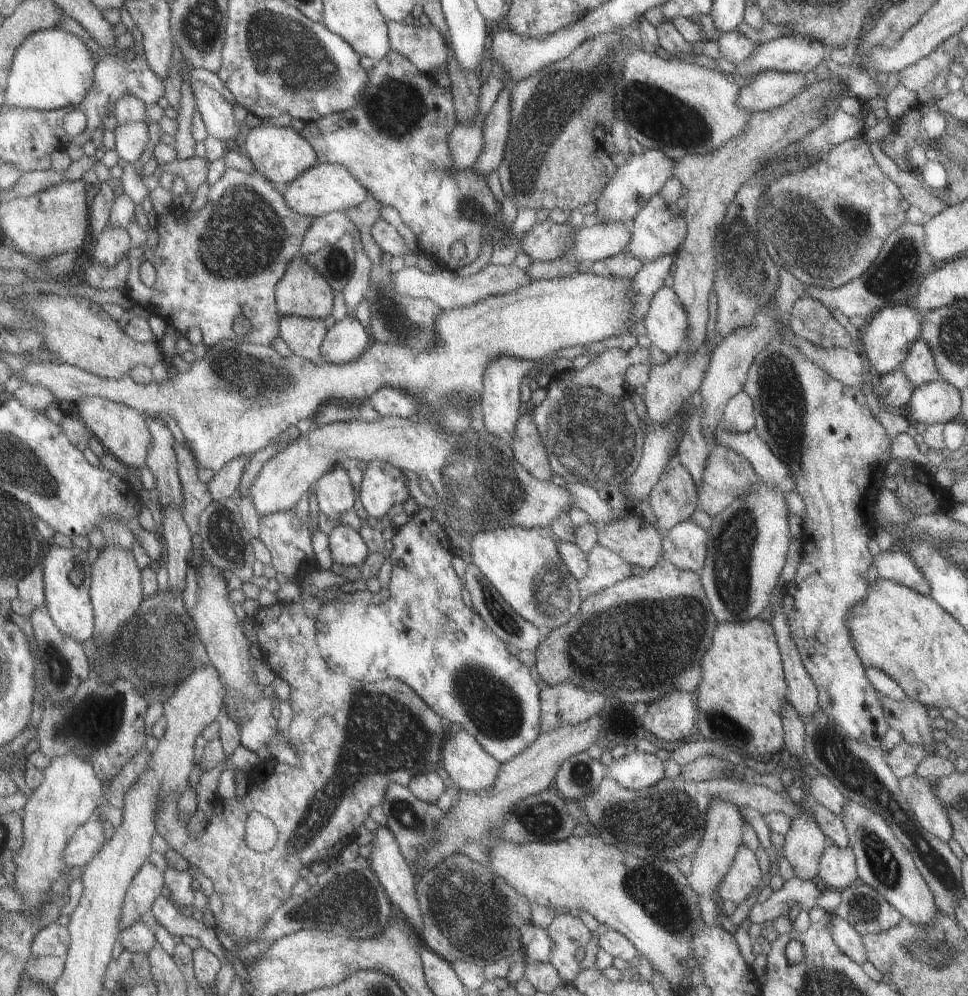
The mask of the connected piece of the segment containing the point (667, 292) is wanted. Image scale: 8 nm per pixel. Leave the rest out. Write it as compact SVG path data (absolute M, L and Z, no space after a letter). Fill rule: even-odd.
M672 288L658 289L643 319L652 346L669 357L682 350L687 341L689 320Z

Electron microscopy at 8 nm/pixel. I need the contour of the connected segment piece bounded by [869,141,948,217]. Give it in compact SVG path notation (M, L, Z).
M874 141L869 145L876 164L894 184L898 185L902 196L909 205L919 208L923 213L931 217L948 206L931 193L915 171L905 172L900 169L896 162L880 149L878 141Z

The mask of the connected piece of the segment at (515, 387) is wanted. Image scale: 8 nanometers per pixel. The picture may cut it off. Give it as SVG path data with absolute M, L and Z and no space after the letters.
M504 355L496 357L492 365L489 366L488 373L485 374L484 389L481 390L480 412L484 420L485 429L500 438L508 441L512 438L517 429L517 422L520 420L520 390L522 390L522 380L530 370L537 368L538 362L526 361Z

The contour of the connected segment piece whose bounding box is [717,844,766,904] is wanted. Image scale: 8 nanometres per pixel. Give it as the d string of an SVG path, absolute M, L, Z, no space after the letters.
M742 844L738 847L732 866L719 883L717 891L723 900L731 900L740 904L765 883L757 856Z

